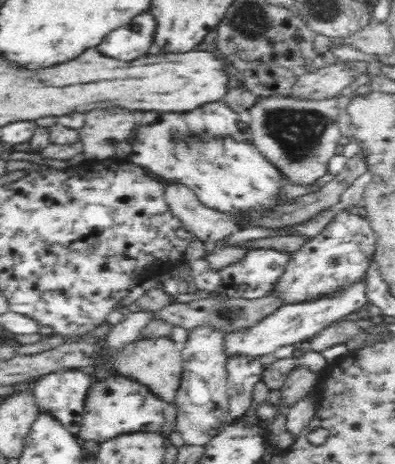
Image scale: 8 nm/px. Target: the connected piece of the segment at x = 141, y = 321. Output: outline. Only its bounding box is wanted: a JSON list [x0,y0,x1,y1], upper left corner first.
[106,310,154,351]

